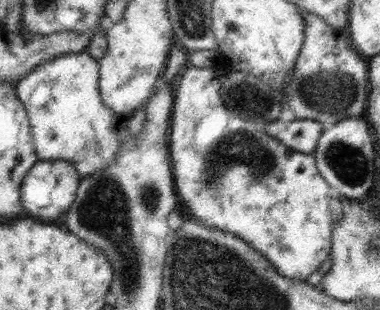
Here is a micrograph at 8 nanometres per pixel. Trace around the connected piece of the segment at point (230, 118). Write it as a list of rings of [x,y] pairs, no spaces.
[[[220,62],[212,68],[196,68],[187,64],[173,93],[174,105],[167,144],[181,209],[200,224],[233,233],[247,241],[280,275],[306,282],[312,273],[319,271],[331,252],[333,225],[329,203],[333,192],[320,176],[315,159],[310,154],[299,153],[282,145],[254,121],[244,120],[223,104],[219,77],[225,69]]]

